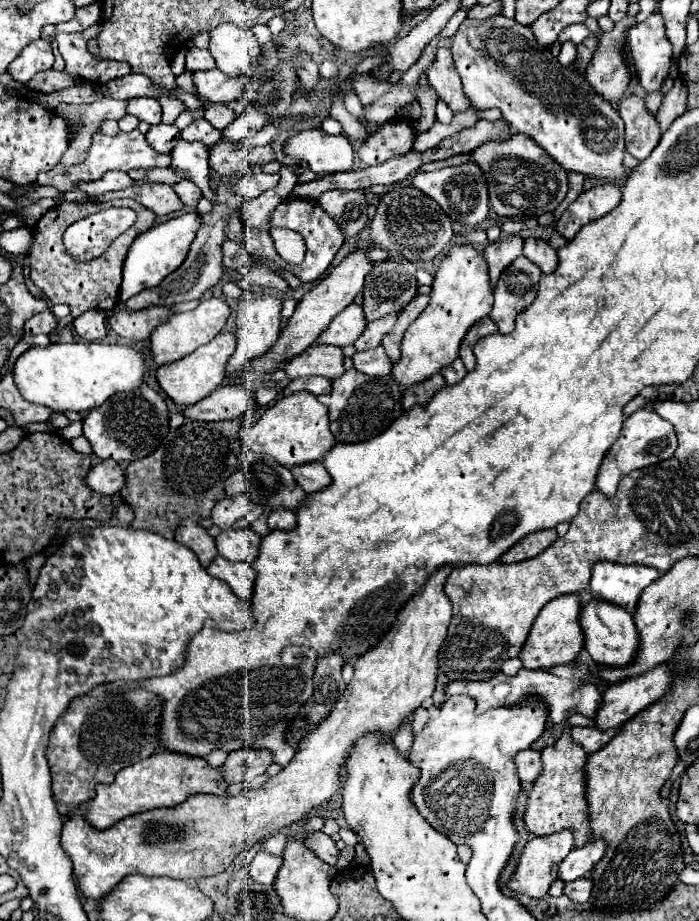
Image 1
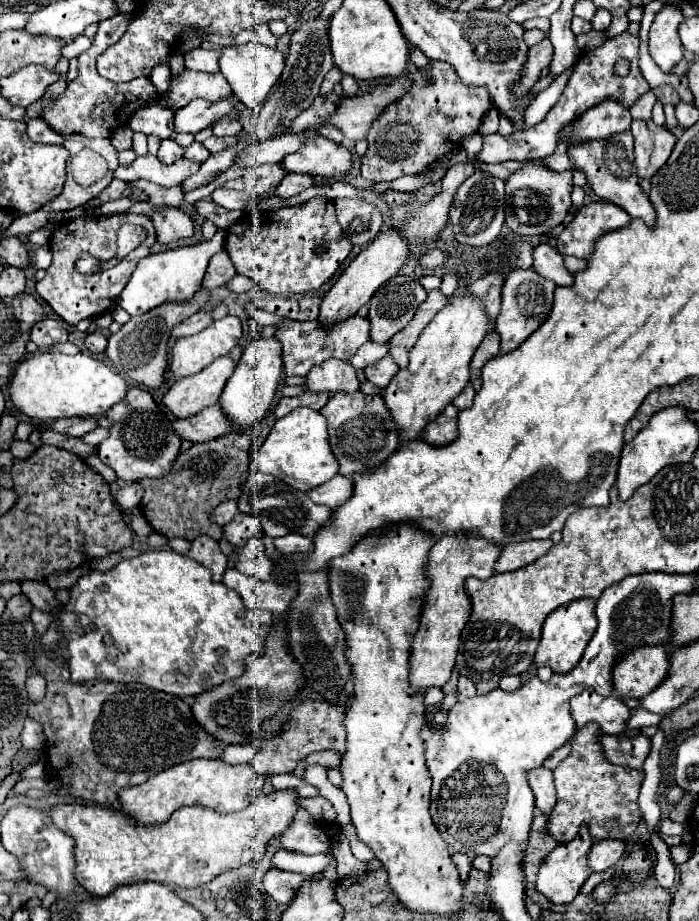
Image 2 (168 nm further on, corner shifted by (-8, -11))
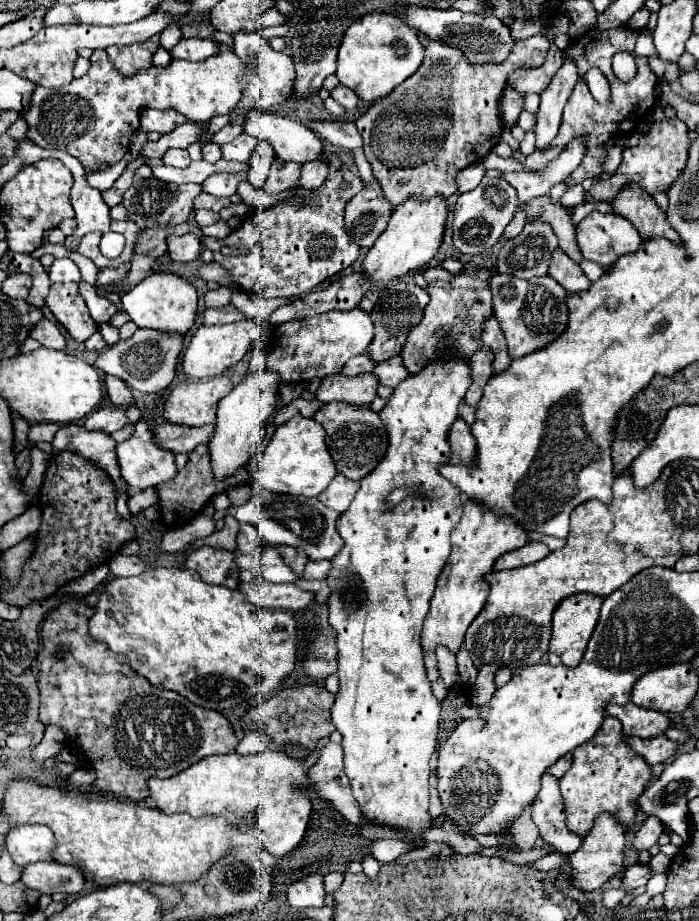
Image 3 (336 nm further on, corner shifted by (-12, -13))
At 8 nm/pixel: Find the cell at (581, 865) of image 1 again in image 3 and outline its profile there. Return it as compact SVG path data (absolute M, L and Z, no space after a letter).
M652 816L646 818L644 824L640 826L640 830L638 830L636 836L634 836L634 848L636 848L636 850L648 850L652 844L658 842L658 838L660 838L662 832L664 832L662 822L658 822L658 820L652 818Z

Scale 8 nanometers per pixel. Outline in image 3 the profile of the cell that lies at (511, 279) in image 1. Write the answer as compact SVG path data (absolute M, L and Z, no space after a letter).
M496 274L490 280L494 316L504 332L512 360L528 356L554 342L568 326L568 292L550 276L520 280L512 274Z

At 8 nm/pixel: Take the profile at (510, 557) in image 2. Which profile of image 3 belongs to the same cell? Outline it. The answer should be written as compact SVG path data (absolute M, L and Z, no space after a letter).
M528 542L526 546L518 548L518 550L512 550L512 552L506 552L504 556L500 556L494 564L494 570L502 570L502 568L520 568L520 566L528 566L528 564L534 564L542 558L546 558L548 554L548 546L542 544L542 542Z

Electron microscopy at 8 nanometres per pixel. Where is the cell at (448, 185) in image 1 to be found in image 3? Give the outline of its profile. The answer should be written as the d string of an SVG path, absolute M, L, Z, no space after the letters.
M484 178L480 186L476 186L472 192L460 194L456 208L454 208L454 246L462 254L480 254L484 250L490 250L498 238L502 236L504 228L512 220L518 206L516 190L504 180L504 178Z

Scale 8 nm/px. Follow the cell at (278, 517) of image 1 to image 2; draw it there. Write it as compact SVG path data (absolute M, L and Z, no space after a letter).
M292 532L292 534L286 534L282 538L276 538L274 546L280 554L288 556L288 554L294 554L294 552L310 552L312 550L312 540Z

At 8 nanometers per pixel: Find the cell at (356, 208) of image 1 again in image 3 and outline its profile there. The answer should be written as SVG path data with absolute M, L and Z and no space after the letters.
M372 180L352 200L348 200L346 232L358 246L372 248L376 238L386 230L392 210L394 208L384 198L378 180Z

